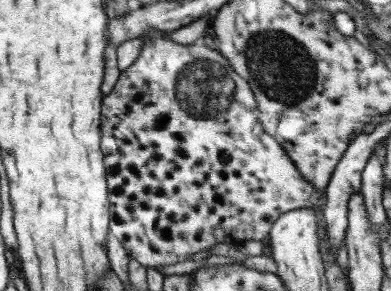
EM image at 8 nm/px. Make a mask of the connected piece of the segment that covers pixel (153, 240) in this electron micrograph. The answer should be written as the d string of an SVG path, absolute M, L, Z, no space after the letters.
M149 28L141 37L143 46L140 55L131 64L130 68L123 70L116 84L109 94L103 96L101 104L101 149L103 164L107 170L107 188L110 202L109 228L116 238L122 243L129 257L134 257L144 267L157 268L168 264L176 264L188 260L197 252L209 250L215 244L239 245L244 241L258 240L268 236L272 225L279 216L297 208L311 208L326 206L326 190L320 191L312 187L300 174L298 167L280 147L280 143L270 136L260 122L260 111L256 108L256 97L242 77L232 70L228 59L220 51L210 50L203 43L196 42L188 46L173 42L166 32Z

